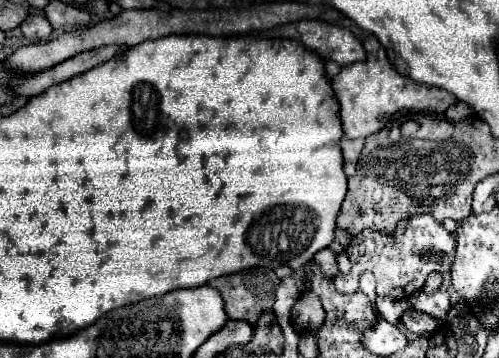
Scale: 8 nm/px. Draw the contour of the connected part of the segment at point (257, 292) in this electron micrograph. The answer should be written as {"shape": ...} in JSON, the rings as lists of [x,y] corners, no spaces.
{"shape":[[[251,268],[251,270],[243,270],[243,272],[237,272],[237,274],[229,274],[229,276],[209,280],[207,284],[221,292],[221,296],[225,300],[225,312],[231,320],[245,320],[245,322],[253,324],[255,320],[259,320],[259,316],[263,312],[269,312],[273,308],[279,278],[269,268]]]}

